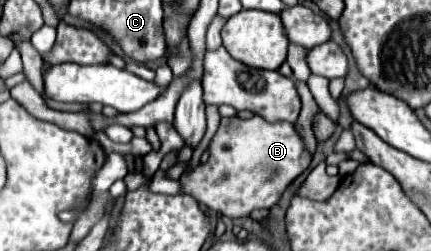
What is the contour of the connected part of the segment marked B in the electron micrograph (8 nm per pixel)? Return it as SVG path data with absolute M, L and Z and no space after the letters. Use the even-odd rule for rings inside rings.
M253 115L251 119L239 119L239 117L221 119L219 129L209 143L209 151L211 151L211 157L207 159L207 163L199 164L195 168L195 173L184 172L181 175L181 193L193 195L205 207L209 207L225 217L231 217L231 219L243 219L243 217L249 217L251 211L255 211L255 209L271 209L273 205L277 205L283 191L311 163L311 157L305 151L305 145L291 123L271 125L257 115Z

